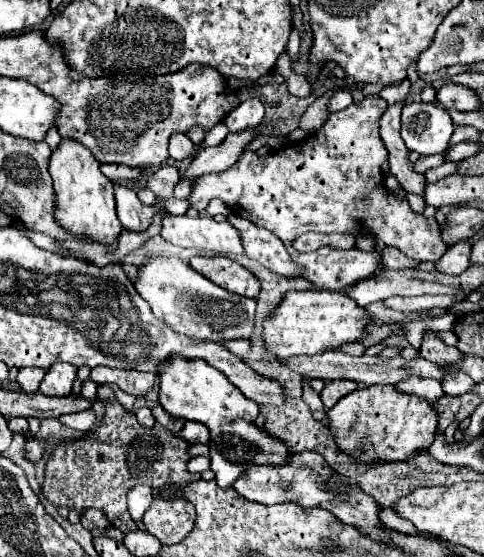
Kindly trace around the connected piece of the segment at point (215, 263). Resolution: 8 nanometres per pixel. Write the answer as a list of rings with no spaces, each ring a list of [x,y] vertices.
[[[191,257],[189,265],[213,281],[215,285],[243,295],[243,297],[257,297],[259,295],[259,281],[255,279],[253,273],[243,269],[237,261],[231,261],[227,257]]]

